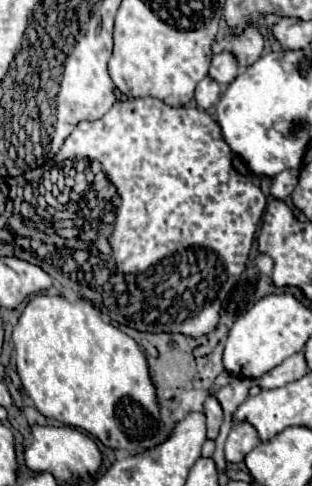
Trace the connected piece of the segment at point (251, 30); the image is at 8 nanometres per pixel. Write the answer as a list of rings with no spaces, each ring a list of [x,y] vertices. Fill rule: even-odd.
[[[248,26],[240,36],[226,36],[222,42],[214,42],[212,50],[218,52],[232,52],[240,66],[250,66],[262,56],[264,38],[256,30],[256,26]]]

